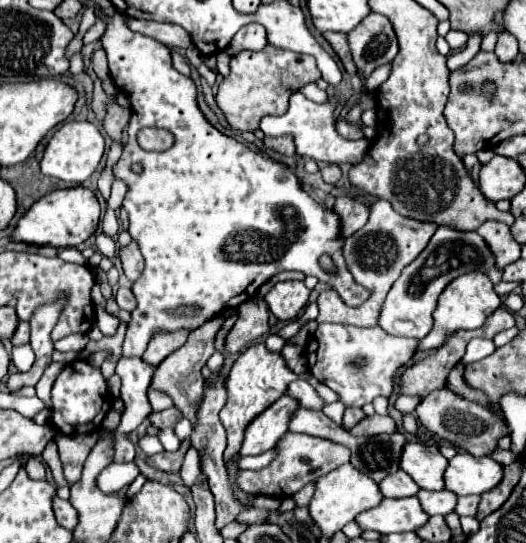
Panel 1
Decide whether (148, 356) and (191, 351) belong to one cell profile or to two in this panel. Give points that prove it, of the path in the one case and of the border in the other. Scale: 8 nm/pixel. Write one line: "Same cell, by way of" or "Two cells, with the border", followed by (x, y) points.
Two cells, with the border (156, 368), (167, 357), (170, 357), (170, 354), (173, 354), (180, 346), (186, 343), (189, 331)

